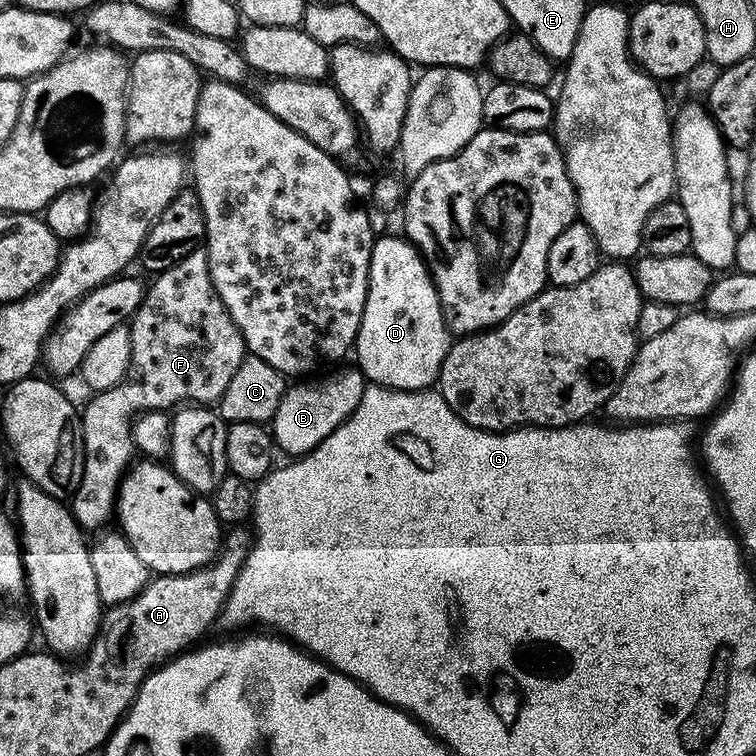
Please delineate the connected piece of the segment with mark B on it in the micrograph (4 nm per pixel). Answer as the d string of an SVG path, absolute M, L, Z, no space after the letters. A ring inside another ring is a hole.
M337 367L328 376L296 382L293 387L291 385L285 389L282 402L275 411L275 418L270 422L270 430L275 445L290 454L289 457L299 458L308 453L357 408L368 382L360 369L351 367Z

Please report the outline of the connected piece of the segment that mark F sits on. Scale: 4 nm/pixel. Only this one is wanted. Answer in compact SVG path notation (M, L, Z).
M203 247L195 248L193 252L186 254L186 258L182 258L182 262L170 266L153 280L156 281L147 285L144 301L130 321L128 333L132 353L124 381L110 390L95 393L91 397L93 400L79 413L79 434L84 447L84 461L82 478L70 498L70 507L72 517L88 534L92 534L95 528L107 529L108 519L113 519L120 482L124 479L124 473L132 467L137 455L136 444L132 440L134 417L142 412L162 412L187 404L215 405L222 398L222 394L226 394L226 386L230 386L234 370L242 366L246 355L242 334L238 326L234 326L234 318L230 318L226 306L222 306L218 290L214 290L208 254Z

